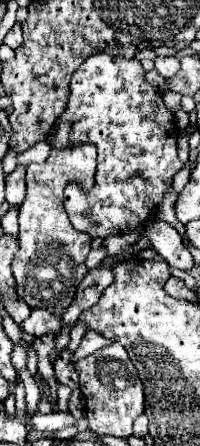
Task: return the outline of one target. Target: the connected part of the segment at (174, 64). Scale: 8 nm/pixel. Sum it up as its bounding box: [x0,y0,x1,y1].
[154,56,180,78]

